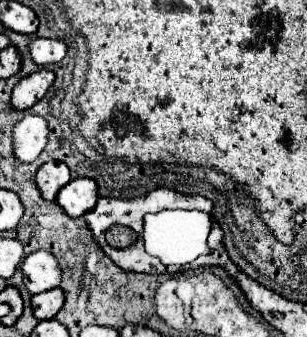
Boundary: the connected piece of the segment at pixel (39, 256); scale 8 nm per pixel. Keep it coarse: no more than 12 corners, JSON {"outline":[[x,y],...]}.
{"outline":[[51,251],[25,257],[25,287],[31,295],[59,287],[61,269]]}

